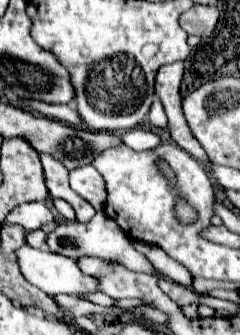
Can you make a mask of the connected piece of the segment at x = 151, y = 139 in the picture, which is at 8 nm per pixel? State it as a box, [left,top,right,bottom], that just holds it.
[121,128,161,150]

